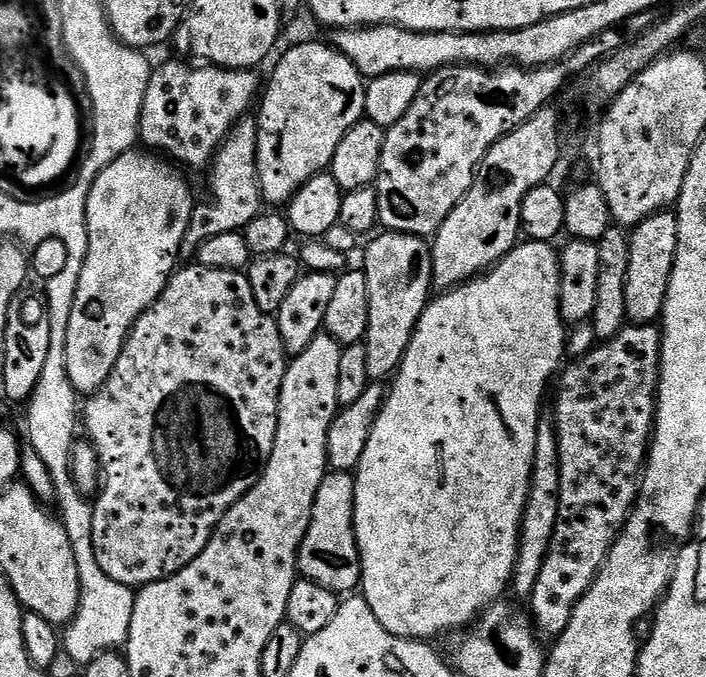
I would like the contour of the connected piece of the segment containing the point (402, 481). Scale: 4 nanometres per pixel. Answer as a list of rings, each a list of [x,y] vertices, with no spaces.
[[[520,242],[512,251],[507,252],[505,256],[492,265],[487,272],[479,275],[474,280],[468,281],[467,284],[460,285],[459,288],[454,288],[445,291],[443,294],[437,295],[435,299],[425,308],[422,318],[418,322],[416,331],[412,333],[412,341],[404,355],[404,361],[400,364],[400,370],[396,373],[390,384],[390,391],[387,393],[382,410],[378,414],[378,418],[374,422],[374,426],[370,430],[370,442],[366,442],[366,454],[362,454],[362,462],[356,467],[356,501],[354,502],[354,526],[356,527],[356,541],[358,542],[358,550],[360,551],[360,582],[362,585],[362,595],[364,601],[370,606],[370,610],[374,610],[374,618],[378,618],[378,622],[382,622],[382,626],[386,630],[390,630],[390,634],[402,636],[409,640],[431,641],[431,636],[440,636],[443,632],[452,632],[451,634],[459,633],[461,630],[467,629],[479,617],[480,613],[488,607],[494,600],[501,599],[509,591],[512,583],[512,571],[516,565],[516,555],[518,554],[518,542],[520,541],[520,523],[522,522],[522,514],[526,506],[526,498],[528,497],[528,487],[530,486],[530,474],[532,473],[532,463],[534,462],[534,442],[538,438],[538,422],[542,415],[540,403],[544,400],[544,391],[548,388],[548,383],[553,383],[554,377],[561,371],[562,363],[560,359],[564,356],[564,331],[566,325],[564,319],[560,317],[560,257],[557,249],[548,242]]]

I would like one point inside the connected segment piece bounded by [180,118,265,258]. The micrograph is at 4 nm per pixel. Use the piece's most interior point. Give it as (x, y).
(234, 197)

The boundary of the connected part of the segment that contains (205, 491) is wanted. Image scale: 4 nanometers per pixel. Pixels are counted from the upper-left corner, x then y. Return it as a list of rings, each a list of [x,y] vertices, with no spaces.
[[[199,262],[189,264],[192,264],[189,268],[181,267],[172,273],[166,290],[162,290],[160,297],[136,319],[110,378],[95,394],[87,397],[88,405],[82,408],[82,428],[88,431],[86,436],[97,452],[102,473],[102,487],[92,504],[92,533],[98,566],[102,566],[102,570],[106,570],[114,582],[122,582],[122,586],[133,590],[178,574],[178,570],[190,566],[190,562],[194,562],[194,558],[206,550],[224,515],[260,481],[278,434],[278,402],[290,357],[284,348],[275,315],[262,311],[258,302],[254,302],[254,290],[250,290],[250,282],[243,271],[214,270]]]

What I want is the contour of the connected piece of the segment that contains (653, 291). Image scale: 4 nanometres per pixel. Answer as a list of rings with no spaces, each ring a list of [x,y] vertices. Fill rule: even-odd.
[[[675,211],[655,212],[631,229],[630,270],[626,270],[626,314],[632,324],[656,324],[663,317],[670,278],[678,250],[678,222]]]

